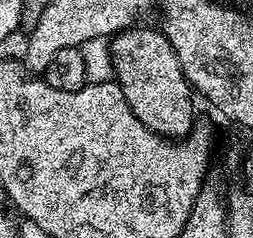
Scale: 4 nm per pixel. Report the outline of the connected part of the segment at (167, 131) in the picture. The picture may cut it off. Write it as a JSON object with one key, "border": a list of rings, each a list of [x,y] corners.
{"border":[[[137,25],[111,36],[112,59],[116,62],[114,79],[119,83],[134,117],[138,117],[138,121],[142,121],[142,125],[146,125],[154,133],[176,141],[185,135],[191,135],[194,130],[194,92],[188,78],[182,73],[174,45],[170,45],[163,30],[153,27]]]}

